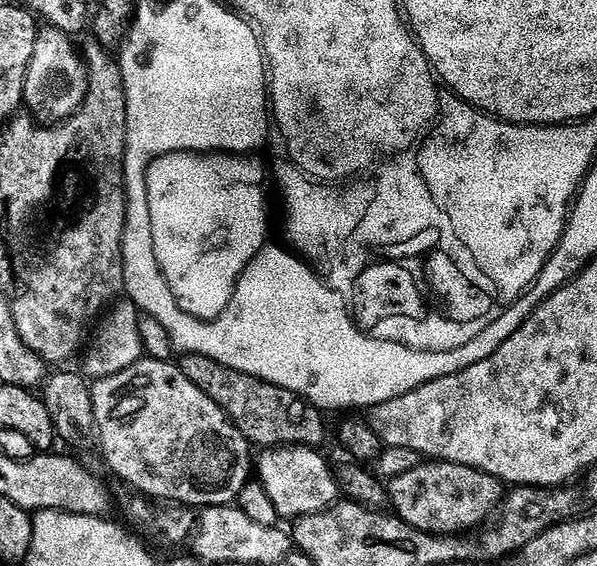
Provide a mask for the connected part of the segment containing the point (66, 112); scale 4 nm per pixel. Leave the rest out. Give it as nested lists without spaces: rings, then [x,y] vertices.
[[[60,28],[53,30],[38,29],[34,51],[26,70],[26,95],[38,94],[45,102],[61,102],[50,110],[41,110],[35,114],[36,121],[41,124],[61,124],[59,122],[73,118],[82,107],[85,94],[88,92],[89,67],[84,57],[73,47],[74,39]]]

